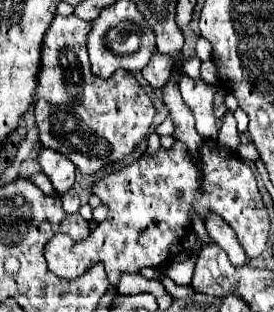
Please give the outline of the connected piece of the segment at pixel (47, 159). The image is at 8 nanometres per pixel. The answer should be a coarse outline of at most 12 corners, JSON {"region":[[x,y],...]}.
{"region":[[41,149],[39,163],[57,193],[73,187],[75,167],[65,155]]}

